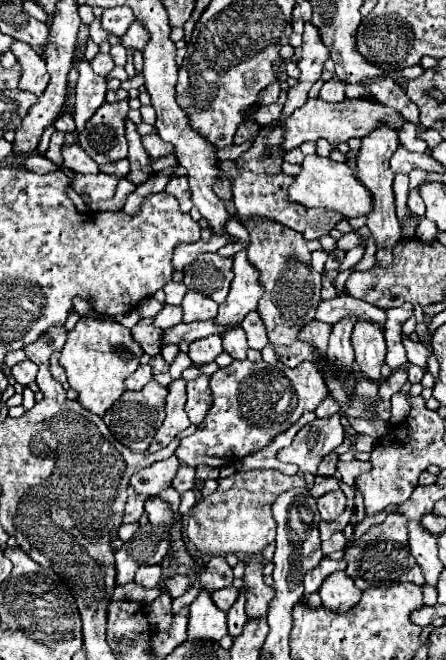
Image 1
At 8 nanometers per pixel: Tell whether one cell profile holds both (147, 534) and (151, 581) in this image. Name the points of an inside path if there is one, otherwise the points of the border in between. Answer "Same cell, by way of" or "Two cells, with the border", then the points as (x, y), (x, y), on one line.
Two cells, with the border (134, 581), (135, 574), (142, 565), (160, 564)

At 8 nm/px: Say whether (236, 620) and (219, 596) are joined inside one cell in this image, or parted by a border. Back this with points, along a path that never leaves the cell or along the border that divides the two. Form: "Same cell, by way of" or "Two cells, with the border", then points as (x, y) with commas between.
Two cells, with the border (226, 613), (231, 609), (231, 606), (233, 606), (233, 604), (238, 600), (238, 597), (240, 596), (240, 590)

